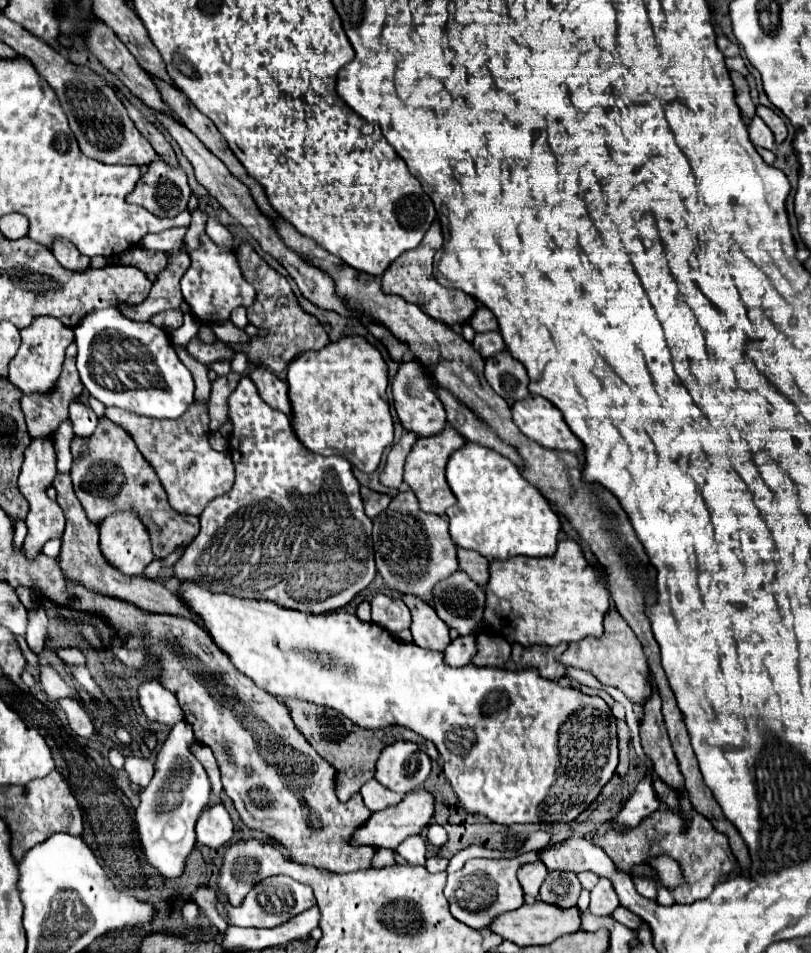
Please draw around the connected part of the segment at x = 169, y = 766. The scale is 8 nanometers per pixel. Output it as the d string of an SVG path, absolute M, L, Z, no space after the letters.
M182 720L172 726L166 740L162 742L162 748L156 752L154 778L146 790L142 790L140 806L134 812L144 858L162 880L176 880L184 874L186 860L196 844L194 824L200 812L208 806L212 794L210 778L192 752L194 742L196 738L190 724Z

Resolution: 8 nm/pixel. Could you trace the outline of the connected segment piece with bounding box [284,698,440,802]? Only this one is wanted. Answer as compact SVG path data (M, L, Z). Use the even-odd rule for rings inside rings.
M284 700L284 704L290 708L290 716L296 722L298 730L306 736L306 740L314 746L314 750L328 760L340 774L338 774L338 798L342 802L348 802L348 798L358 792L368 780L374 778L374 768L378 762L380 752L398 740L408 740L408 742L422 742L424 750L428 752L428 756L432 760L438 760L438 750L434 748L434 744L430 740L424 740L422 736L414 734L408 728L400 728L400 726L392 726L392 728L384 728L384 730L364 730L358 728L356 724L350 724L348 718L344 718L342 714L330 710L330 708L320 708L316 704L304 702L304 700Z

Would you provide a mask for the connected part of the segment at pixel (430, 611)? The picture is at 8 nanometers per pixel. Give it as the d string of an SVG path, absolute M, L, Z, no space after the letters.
M400 596L406 606L412 612L412 642L420 648L426 650L436 650L436 652L444 652L444 648L450 644L450 628L448 624L444 624L442 618L436 616L434 608L430 604L422 604L420 598L416 596Z

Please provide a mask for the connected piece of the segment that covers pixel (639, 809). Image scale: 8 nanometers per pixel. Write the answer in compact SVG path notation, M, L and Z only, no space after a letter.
M646 772L646 776L638 782L636 792L630 796L630 800L624 804L624 808L614 818L616 830L622 830L624 826L636 826L642 818L650 816L660 808L660 798L654 792L654 774Z

